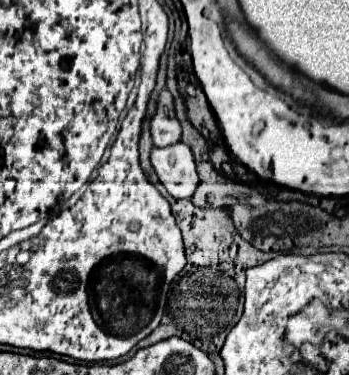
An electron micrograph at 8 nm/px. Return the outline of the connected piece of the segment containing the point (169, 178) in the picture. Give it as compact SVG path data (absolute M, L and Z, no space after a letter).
M187 144L153 148L151 164L173 198L191 198L199 186L195 156Z

